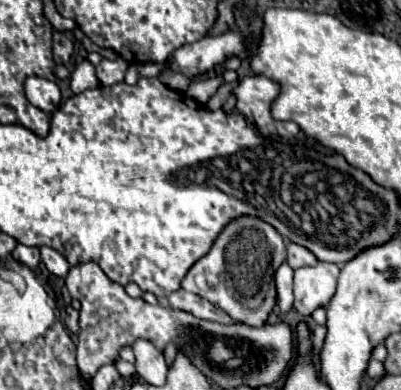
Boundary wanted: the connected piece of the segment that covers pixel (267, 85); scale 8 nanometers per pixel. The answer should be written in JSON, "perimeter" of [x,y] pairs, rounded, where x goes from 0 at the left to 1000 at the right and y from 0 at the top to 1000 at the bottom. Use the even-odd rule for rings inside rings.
{"perimeter":[[[618,195],[603,200],[584,246],[594,251],[594,287],[613,297],[618,318],[638,318],[653,349],[693,344],[703,354],[728,354],[743,344],[748,323],[733,313],[693,313],[673,292],[683,251],[698,241],[698,215],[663,195]]]}

